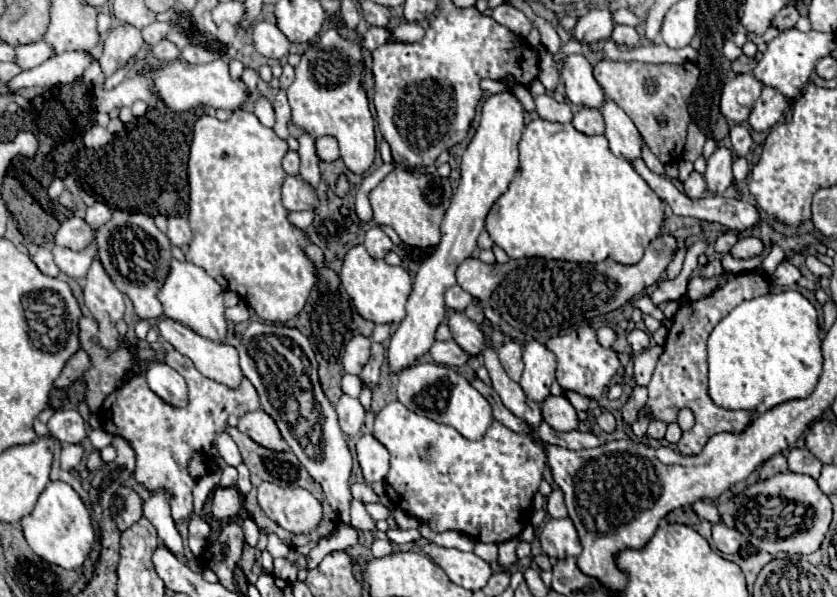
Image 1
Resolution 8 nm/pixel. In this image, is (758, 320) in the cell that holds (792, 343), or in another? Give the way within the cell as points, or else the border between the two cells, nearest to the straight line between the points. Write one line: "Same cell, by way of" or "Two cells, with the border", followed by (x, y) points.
Same cell, by way of (777, 324)

